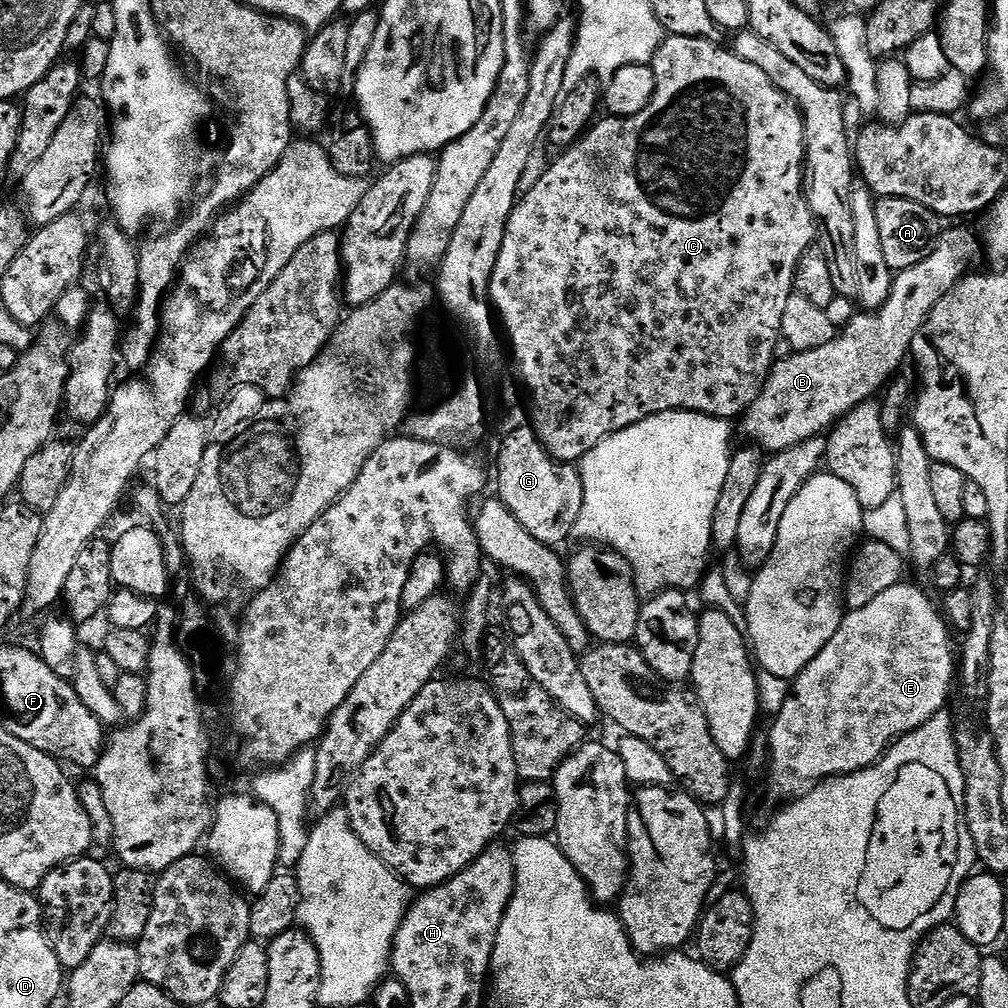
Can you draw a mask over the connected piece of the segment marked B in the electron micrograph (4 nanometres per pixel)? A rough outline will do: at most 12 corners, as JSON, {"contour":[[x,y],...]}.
{"contour":[[945,227],[883,306],[777,359],[743,414],[775,454],[827,433],[901,371],[978,252]]}

